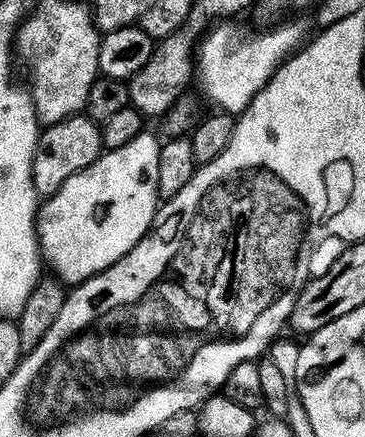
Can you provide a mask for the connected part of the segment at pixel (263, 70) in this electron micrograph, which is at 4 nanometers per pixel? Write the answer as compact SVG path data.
M283 22L252 38L238 38L231 24L216 25L197 46L197 86L199 82L204 96L215 105L212 107L238 116L275 74L275 69L300 49L302 38L303 26L299 22Z

